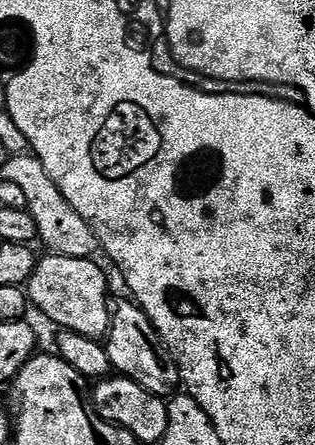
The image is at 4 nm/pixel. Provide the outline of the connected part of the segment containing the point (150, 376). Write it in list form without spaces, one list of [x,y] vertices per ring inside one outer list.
[[[126,300],[118,306],[116,303],[111,314],[105,351],[109,353],[110,367],[120,377],[135,380],[135,384],[147,388],[147,392],[163,399],[168,399],[178,393],[181,386],[181,374],[177,371],[175,360],[162,344],[161,337],[157,335],[157,330],[151,324],[151,320],[141,311],[136,302]]]

